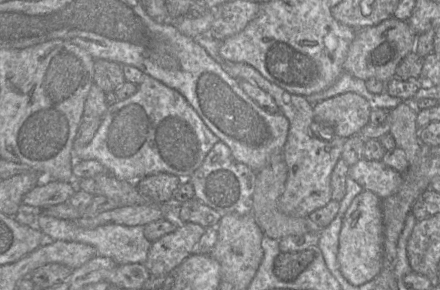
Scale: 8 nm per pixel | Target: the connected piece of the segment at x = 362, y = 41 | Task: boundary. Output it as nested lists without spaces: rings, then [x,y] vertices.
[[[391,17],[378,25],[356,30],[343,64],[344,72],[366,81],[375,78],[387,84],[395,75],[401,60],[414,51],[416,35],[406,21]]]

